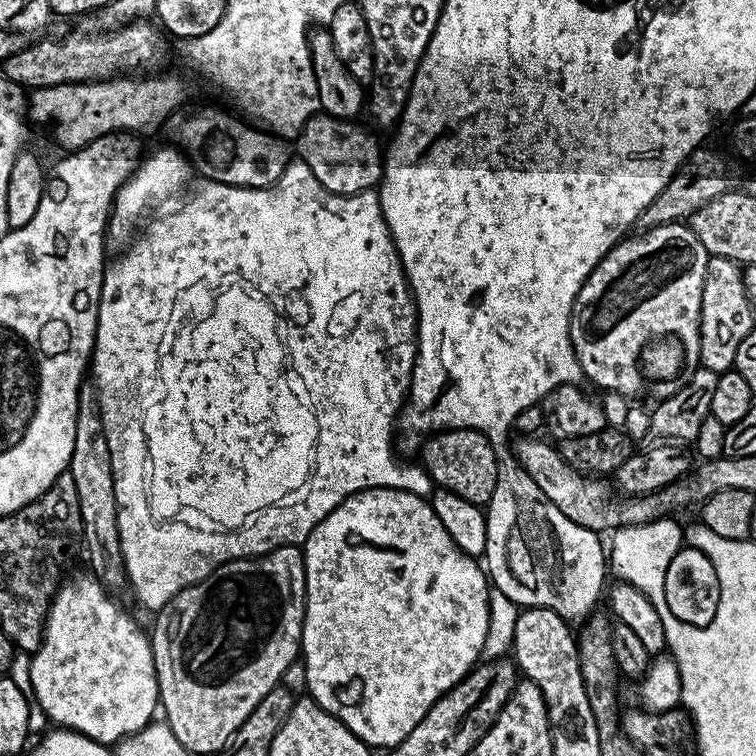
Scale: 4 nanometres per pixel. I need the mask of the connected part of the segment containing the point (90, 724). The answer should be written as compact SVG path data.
M74 576L61 583L48 607L48 616L44 619L44 642L37 652L31 653L27 687L30 692L32 687L35 707L37 704L53 720L53 725L70 728L99 744L112 746L124 737L142 731L147 724L153 723L155 716L152 715L155 712L157 715L160 687L156 681L152 641L149 633L145 629L143 632L108 597L111 596L109 589L95 576Z

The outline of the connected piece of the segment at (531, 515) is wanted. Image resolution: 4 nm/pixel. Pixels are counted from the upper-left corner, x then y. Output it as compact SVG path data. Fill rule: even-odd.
M504 454L497 455L496 461L498 462L497 469L497 481L495 482L494 494L491 495L491 502L486 506L485 516L487 518L487 538L486 538L486 550L483 554L484 566L489 577L491 585L498 591L510 598L517 607L520 608L546 608L554 610L561 618L569 622L583 621L587 619L593 613L593 608L600 596L603 595L606 583L604 580L606 574L608 575L608 554L606 546L601 542L603 540L601 535L597 532L590 530L588 527L579 526L576 522L570 521L570 518L566 517L566 514L562 513L562 510L558 509L558 506L551 502L550 498L543 494L539 489L538 484L531 478L530 474L526 473L524 467L518 462L514 454L508 454L508 457L504 457Z

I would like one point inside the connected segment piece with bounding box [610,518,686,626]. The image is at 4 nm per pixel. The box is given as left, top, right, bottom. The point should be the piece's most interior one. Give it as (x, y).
(640, 553)

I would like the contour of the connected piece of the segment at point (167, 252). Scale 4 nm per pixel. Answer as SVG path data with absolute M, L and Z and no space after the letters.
M299 158L293 159L285 168L271 188L241 188L238 185L224 185L218 181L205 179L196 189L193 187L192 200L188 200L177 212L164 216L161 220L149 219L143 225L142 231L127 245L126 250L119 253L116 261L109 263L104 269L102 294L98 306L98 322L96 323L96 344L92 347L90 361L90 376L93 376L96 390L96 402L100 405L102 430L106 434L106 446L110 446L110 462L114 470L114 494L118 502L118 534L120 549L124 559L124 574L127 583L132 583L132 592L136 600L144 608L159 610L175 598L183 588L204 580L216 568L221 568L231 560L246 560L250 556L261 556L273 552L287 544L303 545L309 534L338 507L347 496L356 492L365 492L367 488L397 488L413 492L415 496L431 497L434 485L430 477L419 463L403 464L396 460L392 453L392 431L398 428L400 409L403 408L408 395L408 383L412 381L412 367L416 365L416 302L408 287L408 279L404 277L404 267L396 253L390 230L386 226L386 218L382 214L379 195L375 191L343 196L331 193L314 178L310 167Z

